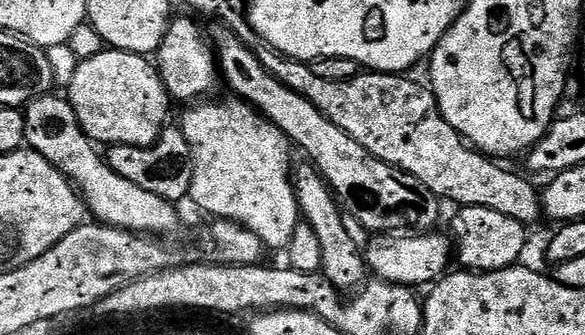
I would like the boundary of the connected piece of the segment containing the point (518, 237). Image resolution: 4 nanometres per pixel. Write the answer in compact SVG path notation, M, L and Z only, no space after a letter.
M461 206L455 211L456 219L452 222L450 242L454 247L454 258L461 262L463 269L468 272L487 272L504 270L507 266L517 265L524 254L524 245L528 242L529 231L518 220L510 220L510 216L502 216L502 212L493 212L490 208L477 206Z

